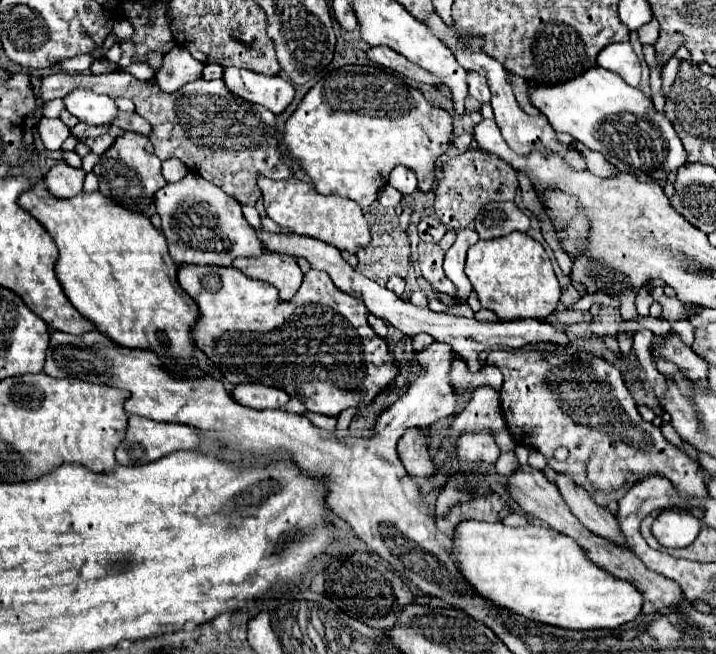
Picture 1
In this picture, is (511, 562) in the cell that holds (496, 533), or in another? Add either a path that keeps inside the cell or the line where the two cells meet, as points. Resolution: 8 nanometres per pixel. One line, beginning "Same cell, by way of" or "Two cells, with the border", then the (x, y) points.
Same cell, by way of (503, 548)

